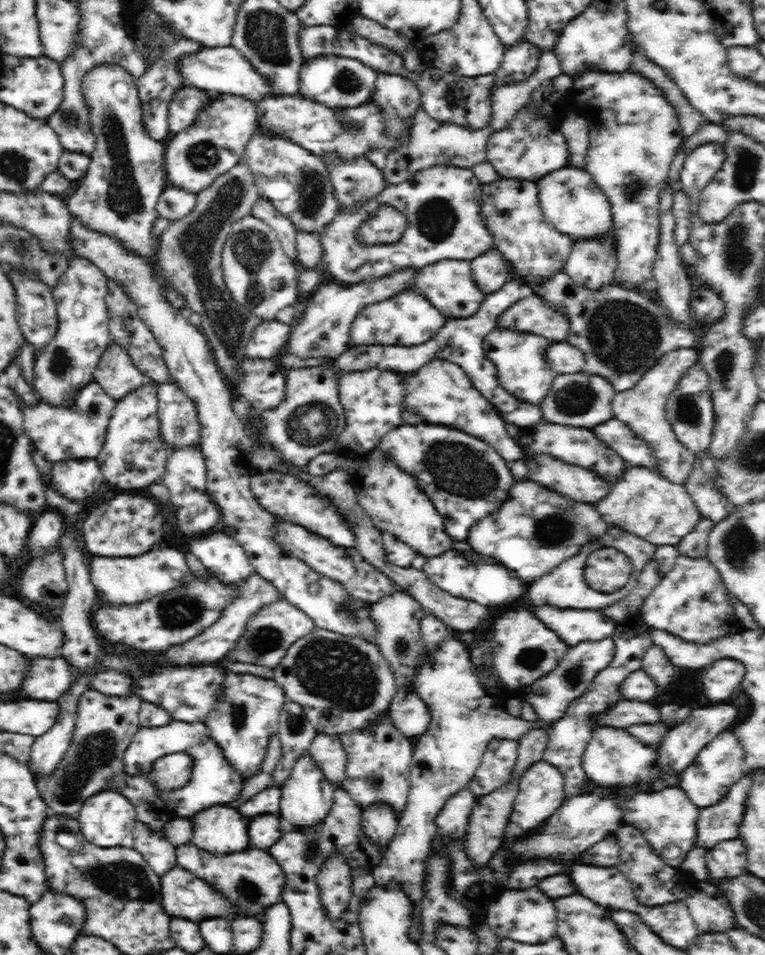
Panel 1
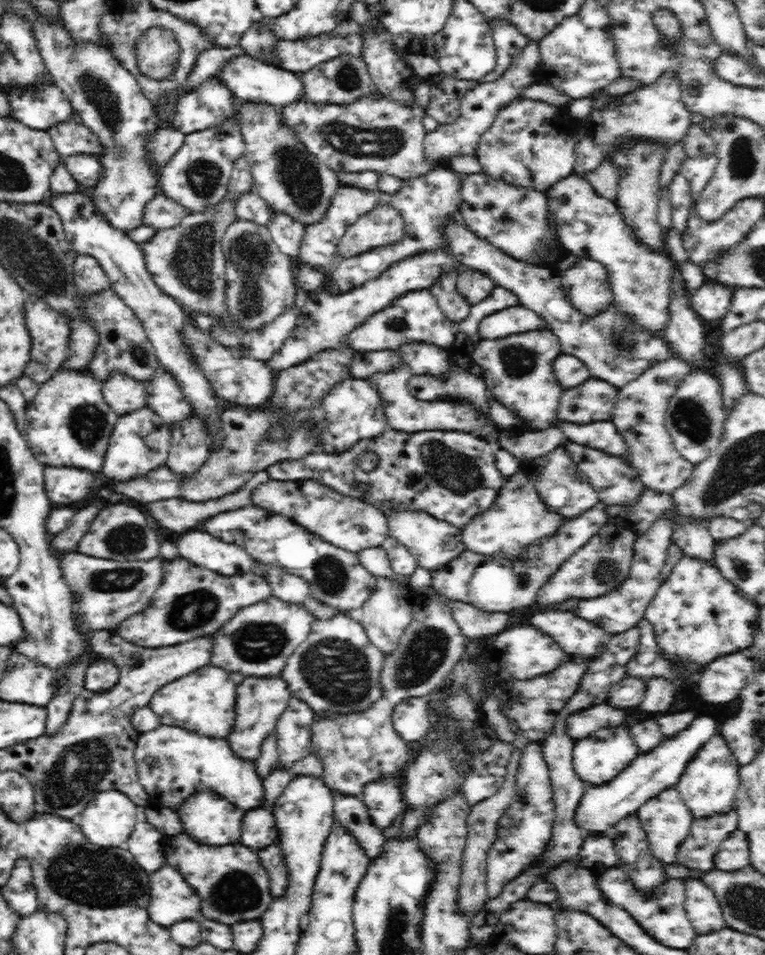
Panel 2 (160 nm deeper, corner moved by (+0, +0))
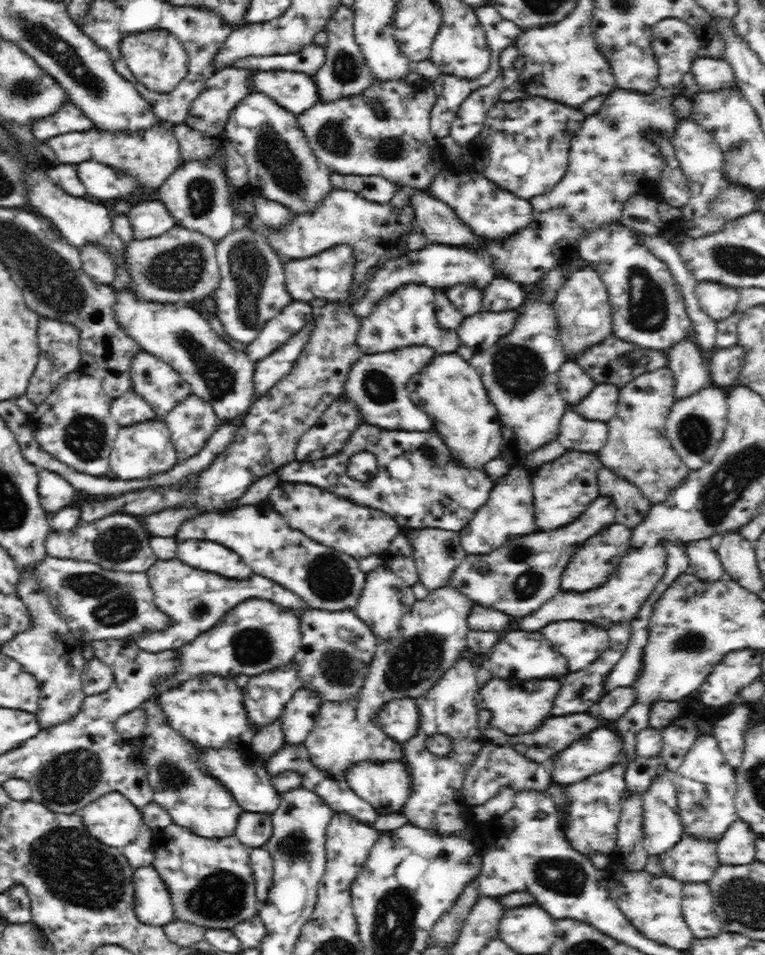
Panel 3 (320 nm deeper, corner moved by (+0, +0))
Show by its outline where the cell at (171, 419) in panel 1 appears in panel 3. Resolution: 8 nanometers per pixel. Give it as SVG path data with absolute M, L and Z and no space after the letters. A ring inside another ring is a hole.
M142 350L130 364L130 388L161 418L192 395L190 385L161 358Z

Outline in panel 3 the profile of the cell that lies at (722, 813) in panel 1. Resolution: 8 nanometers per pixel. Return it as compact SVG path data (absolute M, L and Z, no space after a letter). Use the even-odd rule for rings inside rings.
M684 834L668 852L658 855L658 861L664 871L662 875L683 883L707 883L712 878L712 874L716 872L716 868L721 865L717 855L717 843L694 839L694 836L688 834Z

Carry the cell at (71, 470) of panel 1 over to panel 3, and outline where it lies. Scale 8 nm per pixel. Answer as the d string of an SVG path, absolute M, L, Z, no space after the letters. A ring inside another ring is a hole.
M38 470L38 501L46 514L59 512L72 504L76 489L60 475L48 470Z

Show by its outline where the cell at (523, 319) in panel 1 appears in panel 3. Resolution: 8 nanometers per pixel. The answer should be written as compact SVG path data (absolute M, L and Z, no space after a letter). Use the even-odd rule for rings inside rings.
M517 310L505 312L486 312L466 317L457 328L460 344L468 346L472 353L480 353L496 344L508 334L517 321Z

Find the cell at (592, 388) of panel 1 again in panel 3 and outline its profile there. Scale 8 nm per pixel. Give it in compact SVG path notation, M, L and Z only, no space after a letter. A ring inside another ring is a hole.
M608 383L596 386L577 404L570 406L588 420L607 423L618 410L619 388Z

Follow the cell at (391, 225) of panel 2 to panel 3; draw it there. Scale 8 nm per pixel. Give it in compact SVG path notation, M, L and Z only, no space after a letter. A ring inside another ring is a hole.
M338 245L329 248L318 255L285 262L285 285L294 301L311 302L314 299L326 302L342 302L348 300L352 291L350 284L357 273L354 265L352 248L348 245Z

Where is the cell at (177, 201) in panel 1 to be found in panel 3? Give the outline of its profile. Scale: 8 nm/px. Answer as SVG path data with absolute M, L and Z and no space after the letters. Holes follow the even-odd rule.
M144 201L128 212L126 216L136 240L150 239L167 233L175 224L174 217L162 201Z

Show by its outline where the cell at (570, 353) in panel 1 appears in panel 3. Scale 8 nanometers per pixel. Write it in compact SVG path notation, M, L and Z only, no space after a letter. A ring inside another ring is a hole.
M564 361L557 375L559 389L568 408L577 405L596 386L589 373L574 361Z

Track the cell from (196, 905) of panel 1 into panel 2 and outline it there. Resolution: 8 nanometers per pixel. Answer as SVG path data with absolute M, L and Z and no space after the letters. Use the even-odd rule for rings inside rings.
M164 865L149 873L148 877L150 900L146 911L150 919L165 927L188 919L199 919L200 899L177 869Z

